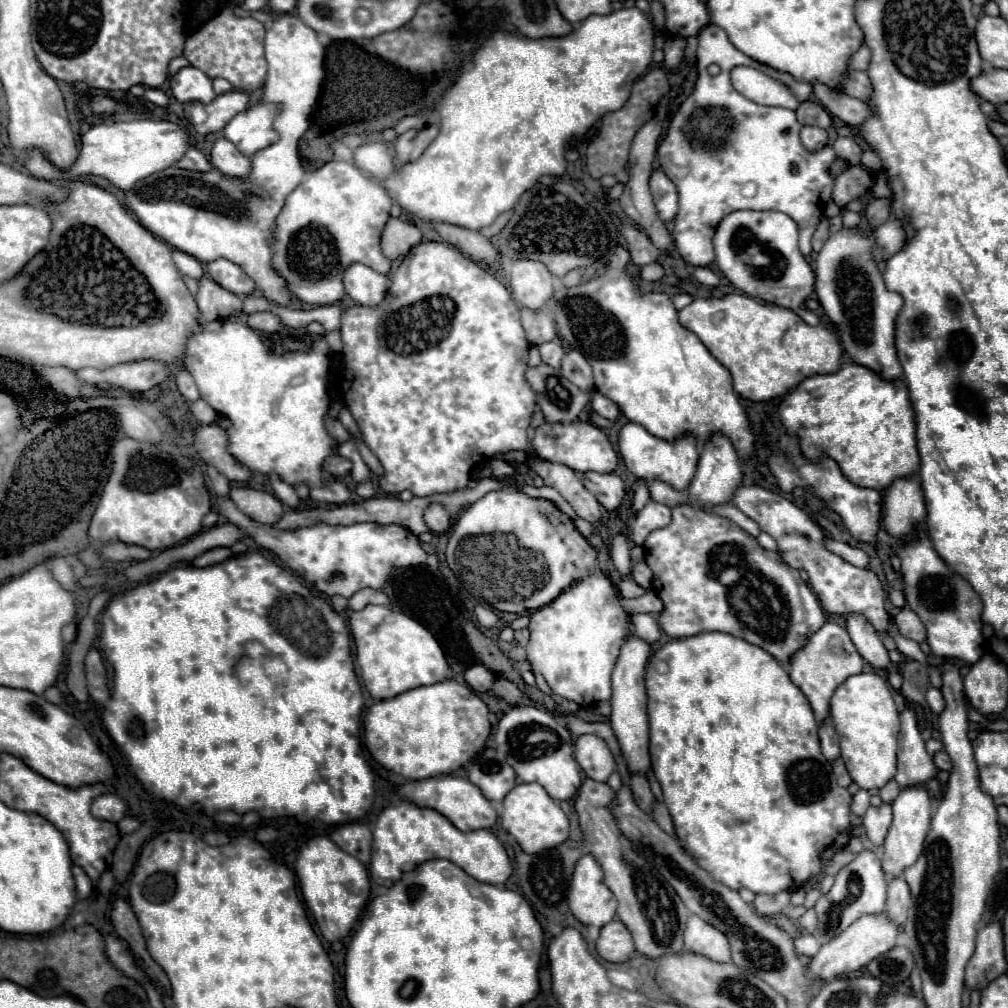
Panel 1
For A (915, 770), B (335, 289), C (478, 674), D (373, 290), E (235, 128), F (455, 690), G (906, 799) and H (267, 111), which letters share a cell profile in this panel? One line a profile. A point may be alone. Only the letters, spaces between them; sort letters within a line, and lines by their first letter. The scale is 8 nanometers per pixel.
A
B
C
D
E H
F
G

